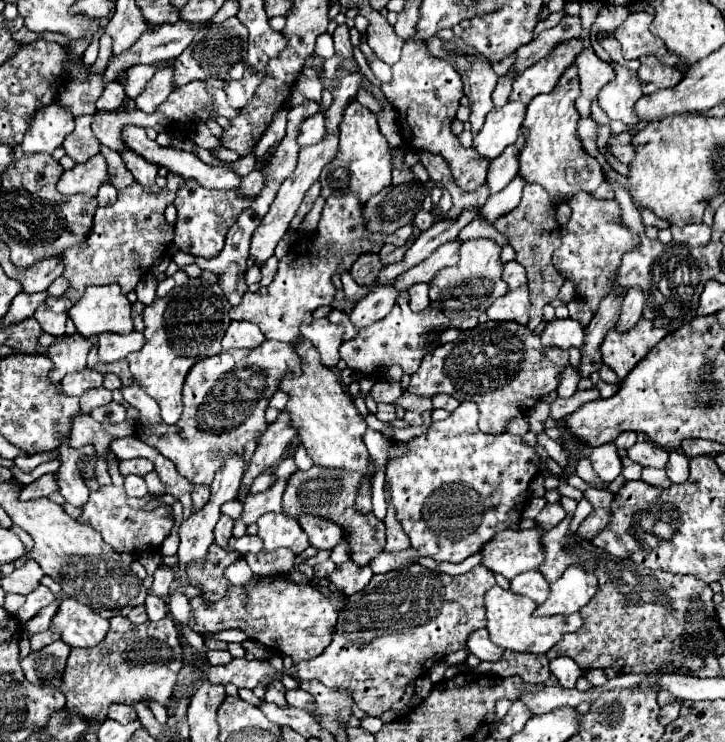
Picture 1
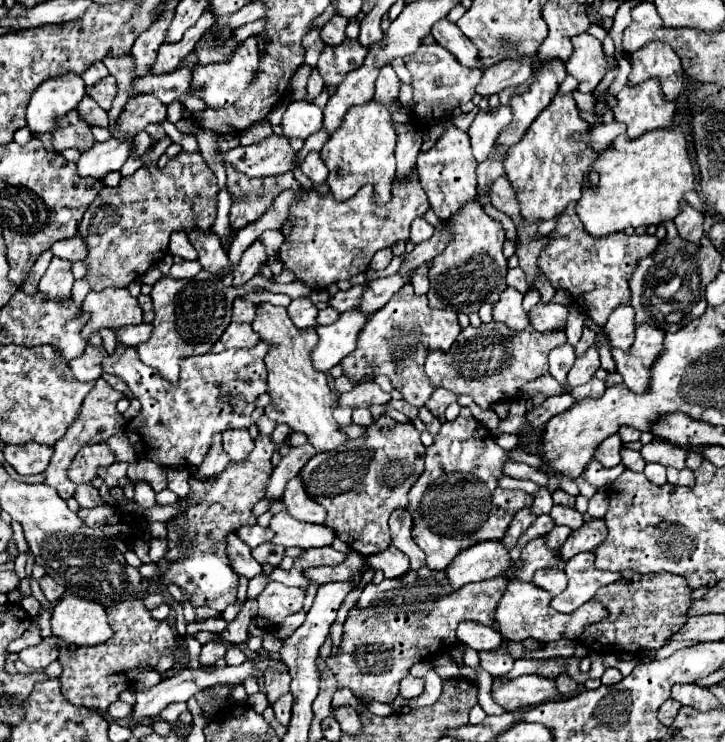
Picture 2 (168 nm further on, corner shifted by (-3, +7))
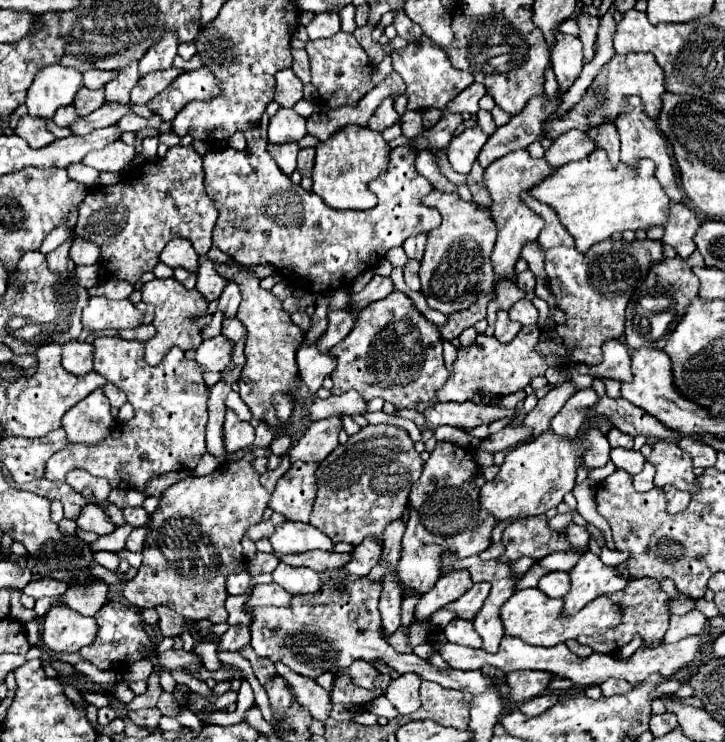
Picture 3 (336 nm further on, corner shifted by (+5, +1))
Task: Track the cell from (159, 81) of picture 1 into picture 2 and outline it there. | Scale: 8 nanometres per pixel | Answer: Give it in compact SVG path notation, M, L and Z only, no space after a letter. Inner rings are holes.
M154 95L132 97L118 117L120 135L138 135L148 123L160 123L166 119L166 107Z

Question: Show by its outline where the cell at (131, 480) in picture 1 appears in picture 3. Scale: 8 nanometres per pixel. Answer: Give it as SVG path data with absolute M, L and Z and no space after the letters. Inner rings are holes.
M124 507L124 519L132 527L140 527L148 521L148 513L144 507Z

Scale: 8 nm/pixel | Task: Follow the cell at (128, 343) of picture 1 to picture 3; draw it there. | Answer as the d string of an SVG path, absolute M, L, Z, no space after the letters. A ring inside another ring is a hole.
M138 325L138 327L134 327L134 329L120 331L120 337L122 337L122 339L128 339L128 341L140 341L140 343L146 343L154 333L156 333L154 325Z

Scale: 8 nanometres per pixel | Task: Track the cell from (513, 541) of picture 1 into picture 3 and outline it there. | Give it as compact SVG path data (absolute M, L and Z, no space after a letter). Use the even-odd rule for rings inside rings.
M454 569L452 573L444 573L434 589L422 595L422 599L416 605L416 617L418 619L428 619L432 613L442 609L444 605L456 601L460 595L464 595L470 587L474 585L468 569Z

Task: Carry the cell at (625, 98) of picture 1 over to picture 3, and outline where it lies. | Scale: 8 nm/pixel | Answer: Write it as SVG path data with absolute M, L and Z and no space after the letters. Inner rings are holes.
M636 95L628 97L628 101L626 101L622 113L616 117L616 127L618 127L620 143L622 143L620 161L622 161L622 163L628 163L628 165L634 165L640 157L652 159L652 161L656 163L656 177L658 177L660 185L664 187L666 195L668 195L674 203L680 203L680 201L682 201L682 191L678 189L678 183L676 183L676 175L674 175L674 167L672 167L672 159L670 159L670 153L668 153L664 135L660 133L658 123L656 123L654 119L650 119L650 117L644 113L644 107L642 107L640 97L636 97Z

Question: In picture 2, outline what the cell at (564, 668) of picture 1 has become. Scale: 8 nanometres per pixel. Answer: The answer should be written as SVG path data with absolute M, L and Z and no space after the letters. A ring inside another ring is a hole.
M560 675L560 677L556 679L556 689L558 689L558 693L560 693L562 697L570 697L570 695L578 689L578 683L576 683L570 675Z

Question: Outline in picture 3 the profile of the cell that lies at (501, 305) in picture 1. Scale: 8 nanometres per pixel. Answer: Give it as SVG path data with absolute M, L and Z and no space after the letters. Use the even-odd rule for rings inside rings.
M498 311L496 323L494 323L494 337L496 337L500 343L510 343L510 341L518 335L520 329L522 329L522 327L520 327L518 323L510 321L508 311Z

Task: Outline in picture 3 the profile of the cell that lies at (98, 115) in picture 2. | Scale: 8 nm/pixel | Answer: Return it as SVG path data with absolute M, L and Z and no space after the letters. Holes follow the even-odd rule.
M66 105L66 107L58 109L56 115L54 115L54 123L60 125L60 127L70 127L78 119L80 119L80 115L76 113L76 107L72 107L72 105Z

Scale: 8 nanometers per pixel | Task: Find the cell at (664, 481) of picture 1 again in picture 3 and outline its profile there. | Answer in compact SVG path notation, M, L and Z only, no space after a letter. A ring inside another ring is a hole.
M646 463L644 469L634 477L634 487L638 491L650 491L654 487L652 479L654 479L654 467L650 463Z

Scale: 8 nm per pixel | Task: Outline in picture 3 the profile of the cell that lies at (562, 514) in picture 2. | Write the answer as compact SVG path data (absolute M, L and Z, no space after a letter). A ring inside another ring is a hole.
M570 523L566 529L564 529L564 535L568 537L568 541L574 545L574 547L580 547L580 549L588 549L588 531L576 523Z

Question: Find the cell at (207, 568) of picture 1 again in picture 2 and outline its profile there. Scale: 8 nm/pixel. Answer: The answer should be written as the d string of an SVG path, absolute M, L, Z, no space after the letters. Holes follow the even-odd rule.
M260 435L254 451L238 463L232 461L220 475L206 481L196 479L194 475L188 479L192 491L188 497L178 499L178 503L184 501L186 507L178 517L166 523L168 551L164 559L168 561L168 569L160 573L160 581L164 585L178 585L186 593L192 607L212 607L222 613L222 609L236 601L238 575L228 563L226 537L242 525L256 523L252 507L266 495L266 485L274 471L274 465L270 463L274 451L276 445L272 439Z

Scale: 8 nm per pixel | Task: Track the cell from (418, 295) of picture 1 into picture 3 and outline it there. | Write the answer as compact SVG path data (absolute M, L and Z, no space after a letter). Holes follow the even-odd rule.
M408 261L404 265L404 281L412 291L420 291L420 279L418 279L418 269L420 269L420 261Z

